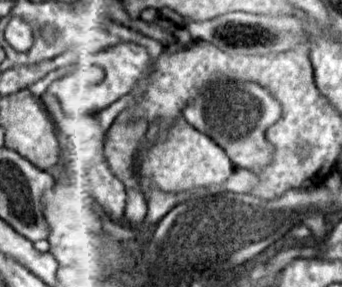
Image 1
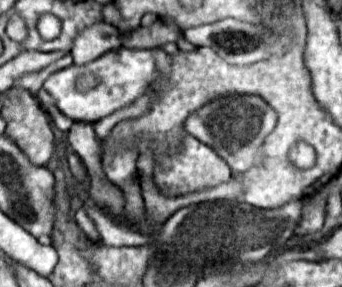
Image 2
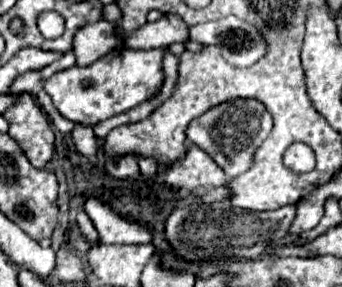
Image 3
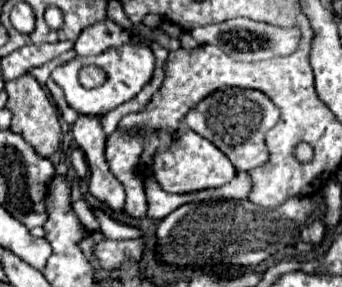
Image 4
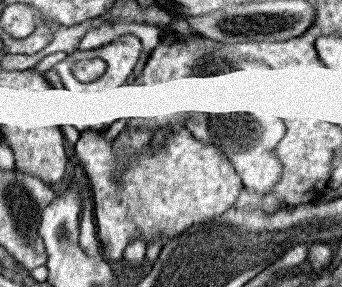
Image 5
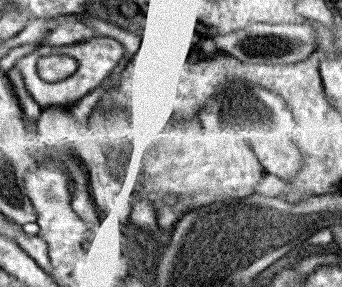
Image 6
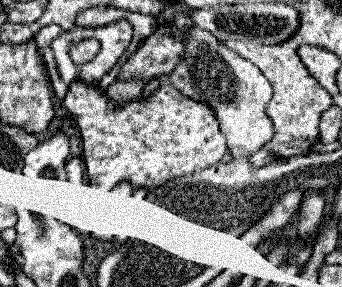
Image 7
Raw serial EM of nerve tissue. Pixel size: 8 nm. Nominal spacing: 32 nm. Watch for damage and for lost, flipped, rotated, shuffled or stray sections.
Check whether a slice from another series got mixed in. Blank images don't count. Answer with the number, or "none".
none

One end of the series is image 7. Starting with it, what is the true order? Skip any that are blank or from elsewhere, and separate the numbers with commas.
7, 5, 6, 1, 4, 2, 3

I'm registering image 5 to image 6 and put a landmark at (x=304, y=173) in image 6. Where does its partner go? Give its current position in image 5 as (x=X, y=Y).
(x=279, y=184)

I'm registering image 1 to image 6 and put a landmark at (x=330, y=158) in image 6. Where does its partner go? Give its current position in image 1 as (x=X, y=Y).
(x=306, y=150)

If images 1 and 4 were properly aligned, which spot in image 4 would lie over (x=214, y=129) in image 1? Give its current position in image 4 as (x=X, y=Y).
(x=215, y=132)

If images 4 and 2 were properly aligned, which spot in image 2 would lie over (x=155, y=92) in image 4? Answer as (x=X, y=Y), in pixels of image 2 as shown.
(x=152, y=95)

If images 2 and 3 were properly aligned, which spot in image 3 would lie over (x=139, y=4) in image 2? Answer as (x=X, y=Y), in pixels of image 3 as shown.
(x=145, y=3)

